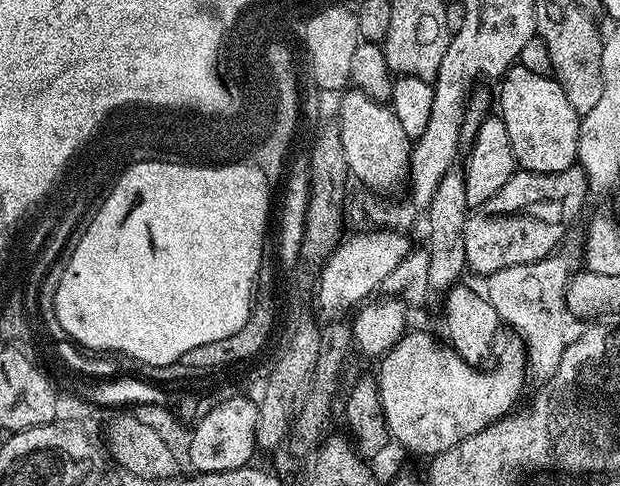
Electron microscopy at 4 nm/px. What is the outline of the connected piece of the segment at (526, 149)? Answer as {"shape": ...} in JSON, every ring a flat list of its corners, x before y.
{"shape":[[513,64,500,79,502,85,496,93,496,109,504,127,508,127,508,139,512,139,515,162,528,172,562,172,578,160,577,143,580,140,580,115,568,103,564,87,553,76,536,75,528,67]]}

